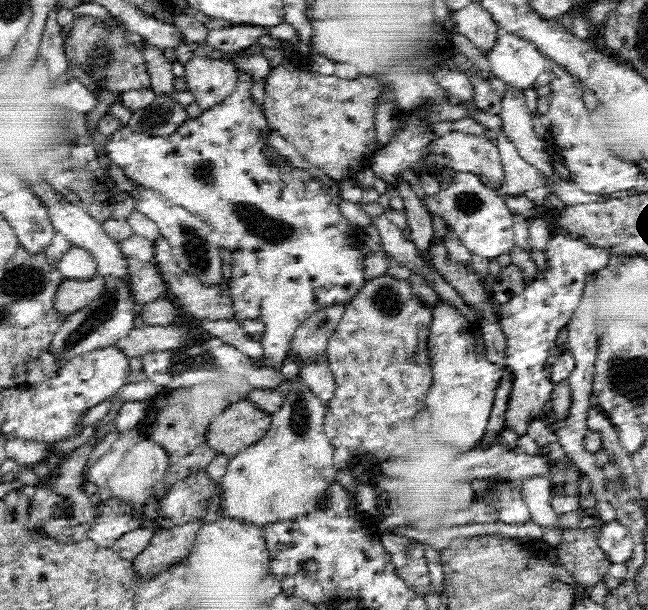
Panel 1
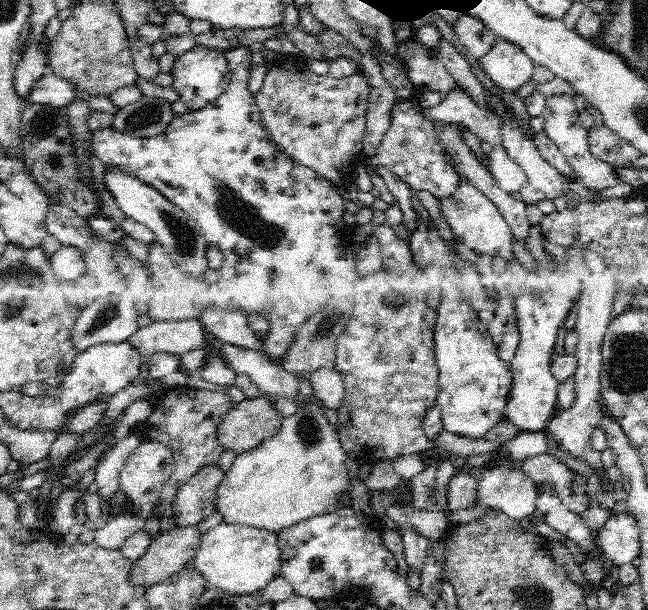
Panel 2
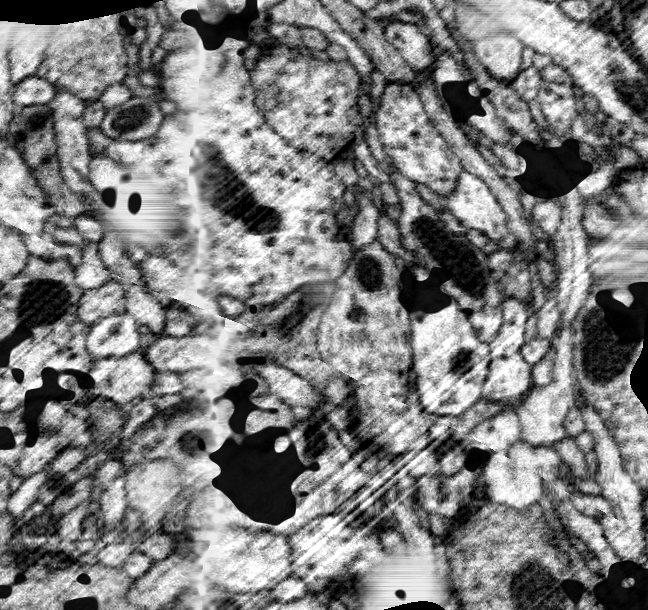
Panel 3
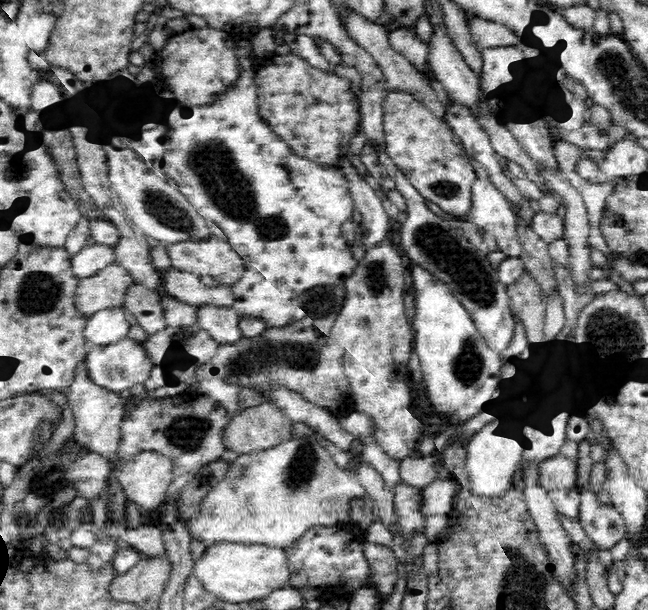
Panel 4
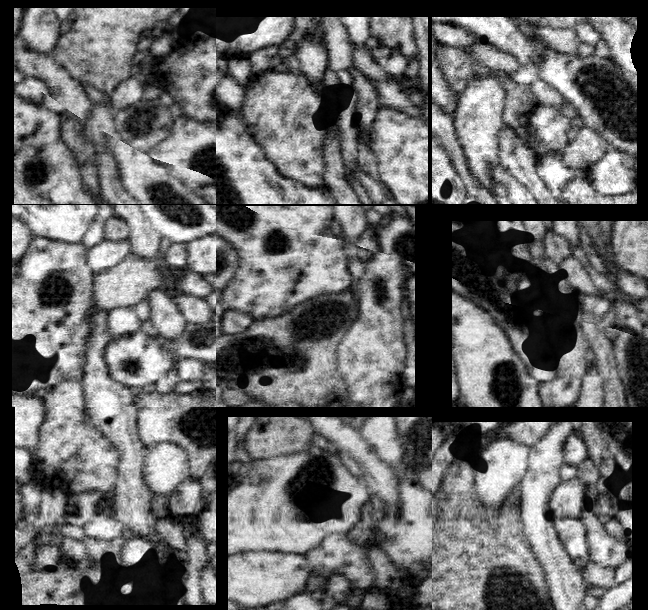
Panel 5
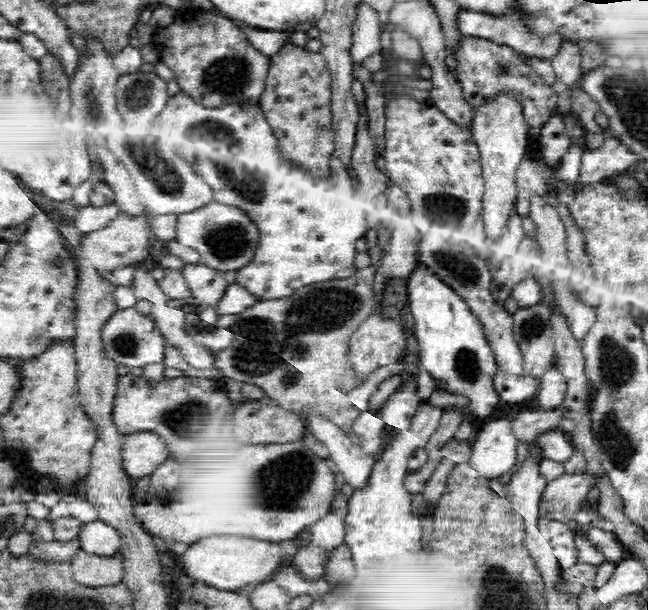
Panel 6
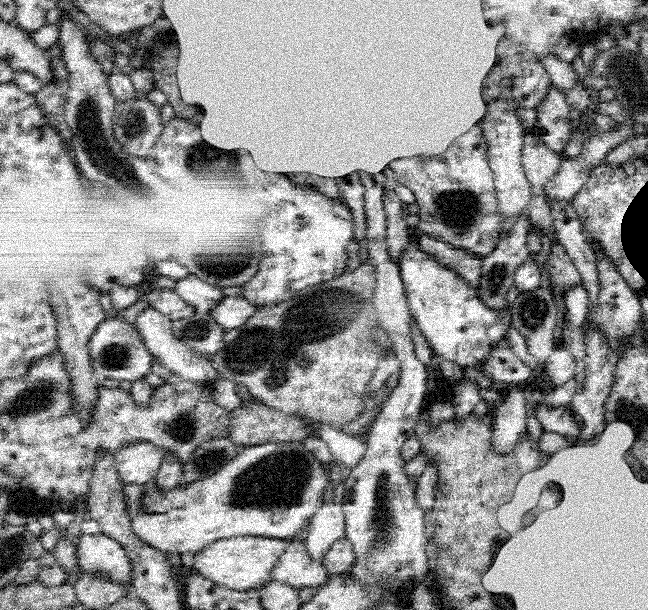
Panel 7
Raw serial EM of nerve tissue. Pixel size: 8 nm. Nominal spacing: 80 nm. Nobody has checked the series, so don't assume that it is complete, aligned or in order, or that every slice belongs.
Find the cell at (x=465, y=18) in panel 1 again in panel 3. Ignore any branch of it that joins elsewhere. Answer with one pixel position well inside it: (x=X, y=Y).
(x=474, y=25)

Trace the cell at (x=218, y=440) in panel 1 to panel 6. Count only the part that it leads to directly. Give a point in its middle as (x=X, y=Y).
(x=260, y=422)

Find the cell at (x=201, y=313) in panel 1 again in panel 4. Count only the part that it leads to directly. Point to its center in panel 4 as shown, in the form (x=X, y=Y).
(x=187, y=287)

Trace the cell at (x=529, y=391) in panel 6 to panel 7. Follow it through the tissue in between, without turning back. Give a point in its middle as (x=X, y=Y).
(x=511, y=372)

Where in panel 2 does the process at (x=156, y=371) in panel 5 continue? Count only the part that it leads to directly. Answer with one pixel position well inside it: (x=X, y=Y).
(x=103, y=371)

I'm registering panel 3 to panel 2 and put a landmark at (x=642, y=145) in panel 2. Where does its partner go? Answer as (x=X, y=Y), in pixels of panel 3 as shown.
(x=636, y=129)

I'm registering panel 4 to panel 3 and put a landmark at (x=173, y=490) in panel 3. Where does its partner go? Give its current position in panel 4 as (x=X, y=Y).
(x=166, y=482)

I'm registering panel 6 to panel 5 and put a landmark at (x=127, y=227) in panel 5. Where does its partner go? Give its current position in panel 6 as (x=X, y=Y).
(x=114, y=195)

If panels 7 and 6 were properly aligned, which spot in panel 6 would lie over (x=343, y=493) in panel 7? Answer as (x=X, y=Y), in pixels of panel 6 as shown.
(x=342, y=503)

